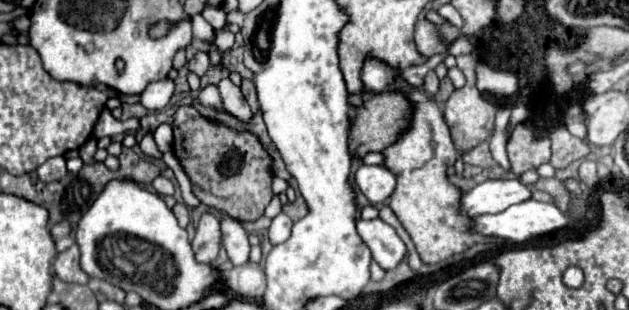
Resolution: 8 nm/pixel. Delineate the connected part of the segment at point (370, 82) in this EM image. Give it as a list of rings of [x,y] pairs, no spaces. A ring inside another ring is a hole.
[[[370,58],[370,60],[366,60],[366,64],[362,68],[362,82],[364,82],[366,90],[380,94],[386,90],[386,86],[394,80],[396,74],[398,74],[396,70],[390,70],[386,64]]]

